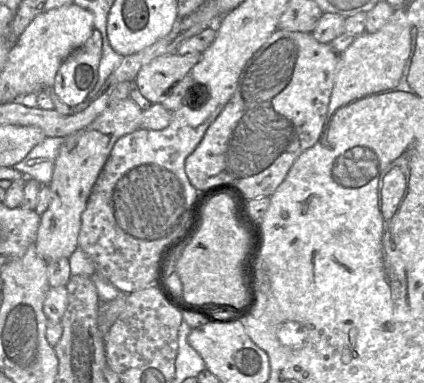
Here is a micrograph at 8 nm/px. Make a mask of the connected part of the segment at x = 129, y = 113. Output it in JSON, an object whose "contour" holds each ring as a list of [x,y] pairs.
{"contour":[[[129,97],[114,106],[109,106],[88,126],[64,138],[56,161],[52,180],[48,184],[51,199],[47,210],[41,215],[40,225],[35,238],[37,253],[48,263],[59,258],[70,258],[78,248],[78,236],[81,229],[81,217],[99,174],[101,173],[115,143],[124,135],[141,128],[143,111]]]}

